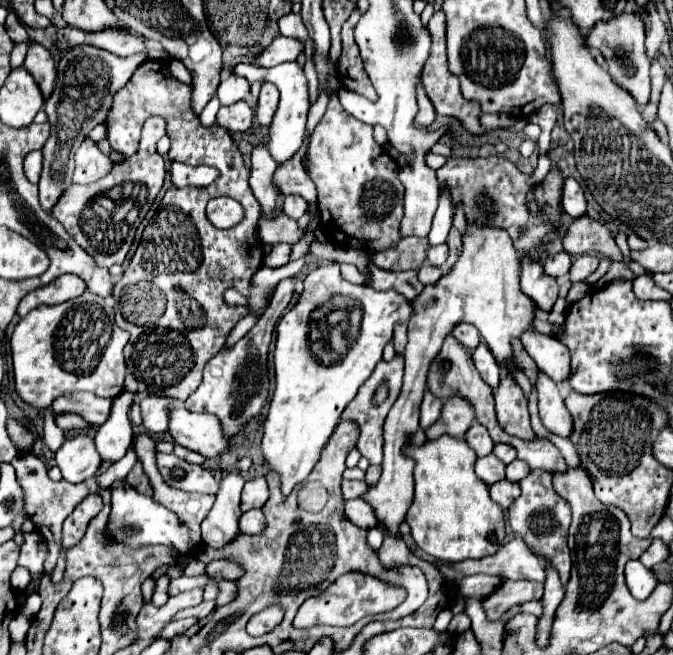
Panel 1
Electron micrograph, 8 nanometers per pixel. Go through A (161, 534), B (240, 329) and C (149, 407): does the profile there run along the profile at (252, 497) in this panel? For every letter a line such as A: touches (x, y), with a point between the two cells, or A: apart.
A: apart
B: apart
C: apart

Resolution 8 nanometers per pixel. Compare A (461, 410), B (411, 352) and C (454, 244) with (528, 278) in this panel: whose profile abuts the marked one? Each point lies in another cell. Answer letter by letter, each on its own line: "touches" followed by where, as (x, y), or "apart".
A: apart
B: touches (526, 295)
C: apart

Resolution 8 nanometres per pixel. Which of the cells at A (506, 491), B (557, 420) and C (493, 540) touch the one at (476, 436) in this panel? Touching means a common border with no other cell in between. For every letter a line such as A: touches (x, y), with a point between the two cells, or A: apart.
A: apart
B: apart
C: touches (471, 448)

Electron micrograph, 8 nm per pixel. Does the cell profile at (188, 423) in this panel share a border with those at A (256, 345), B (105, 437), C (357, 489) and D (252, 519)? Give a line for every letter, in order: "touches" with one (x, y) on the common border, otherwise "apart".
A: touches (208, 413)
B: apart
C: apart
D: apart

